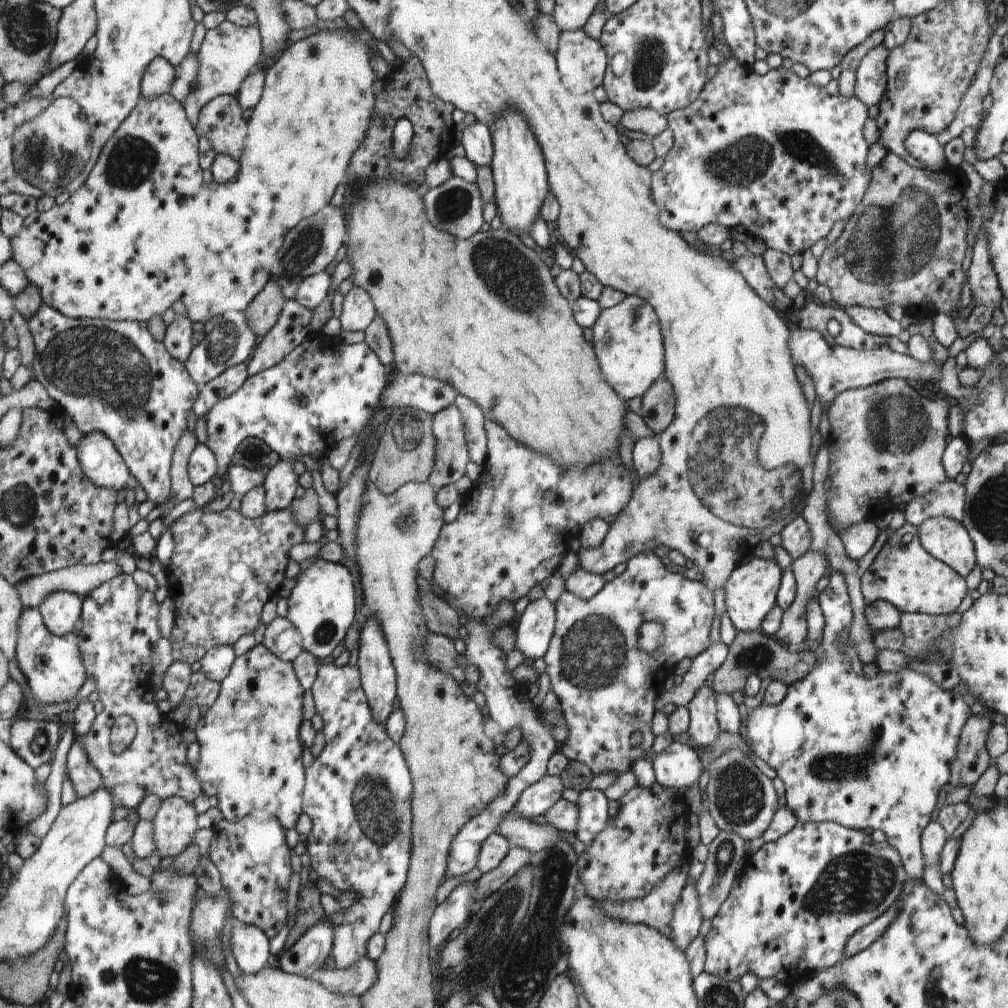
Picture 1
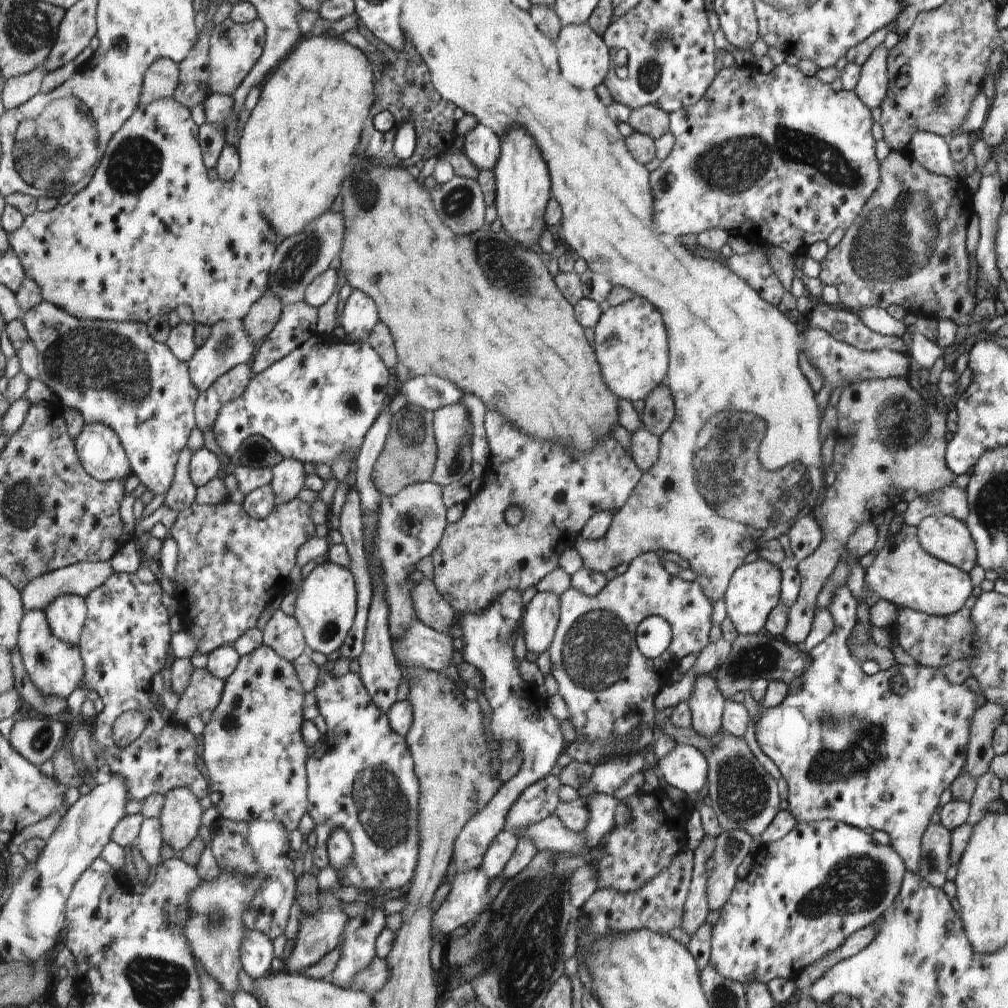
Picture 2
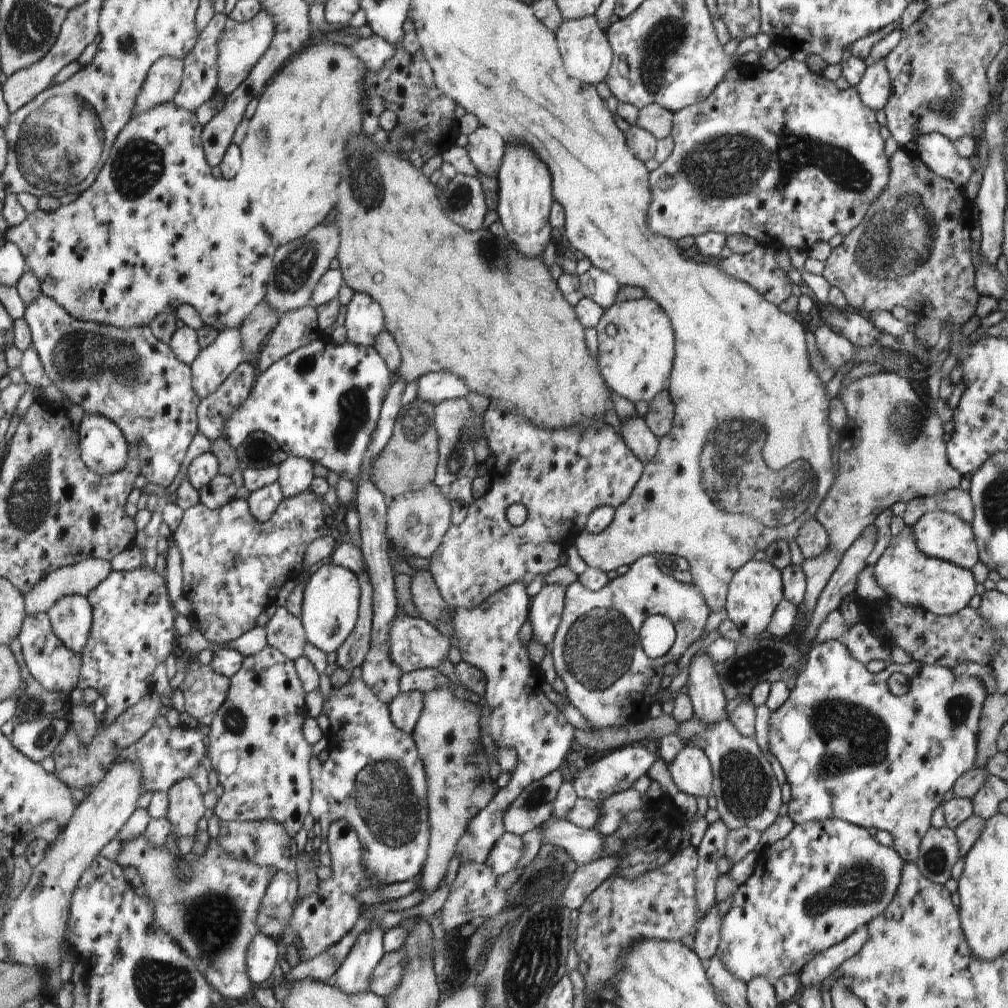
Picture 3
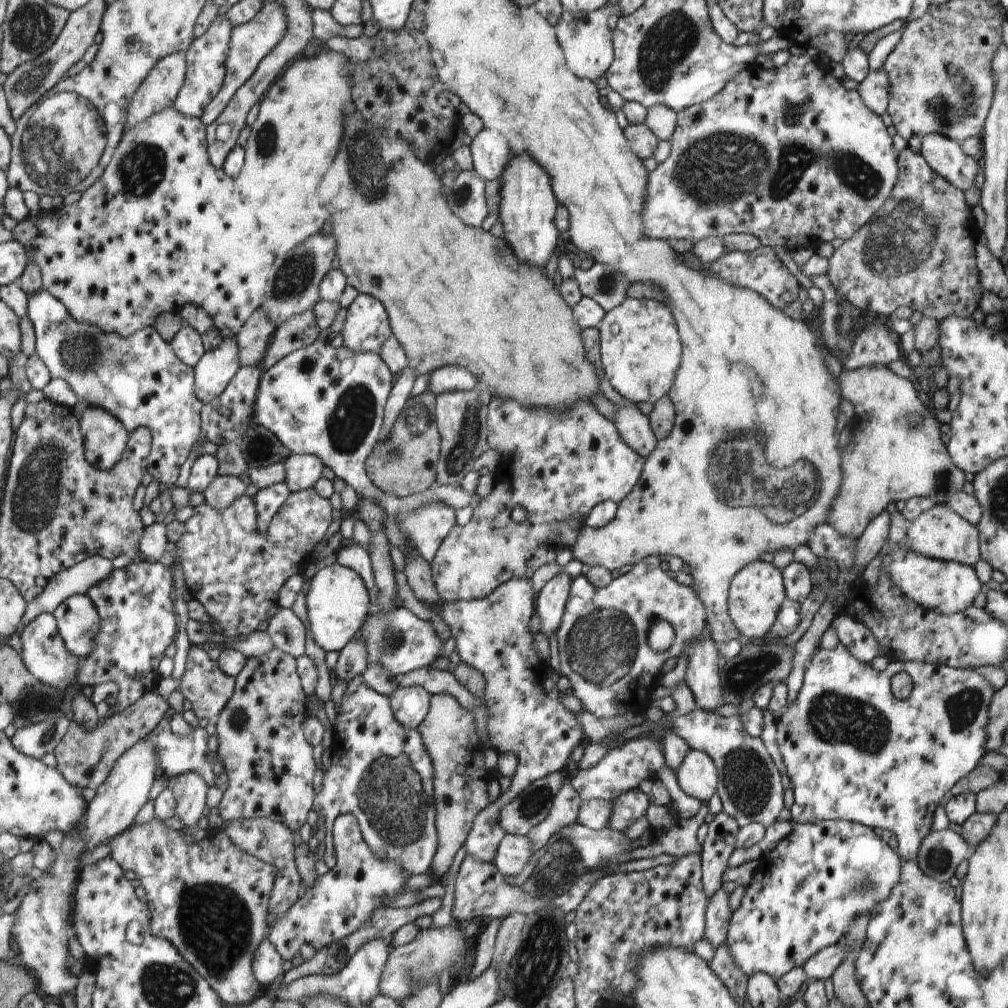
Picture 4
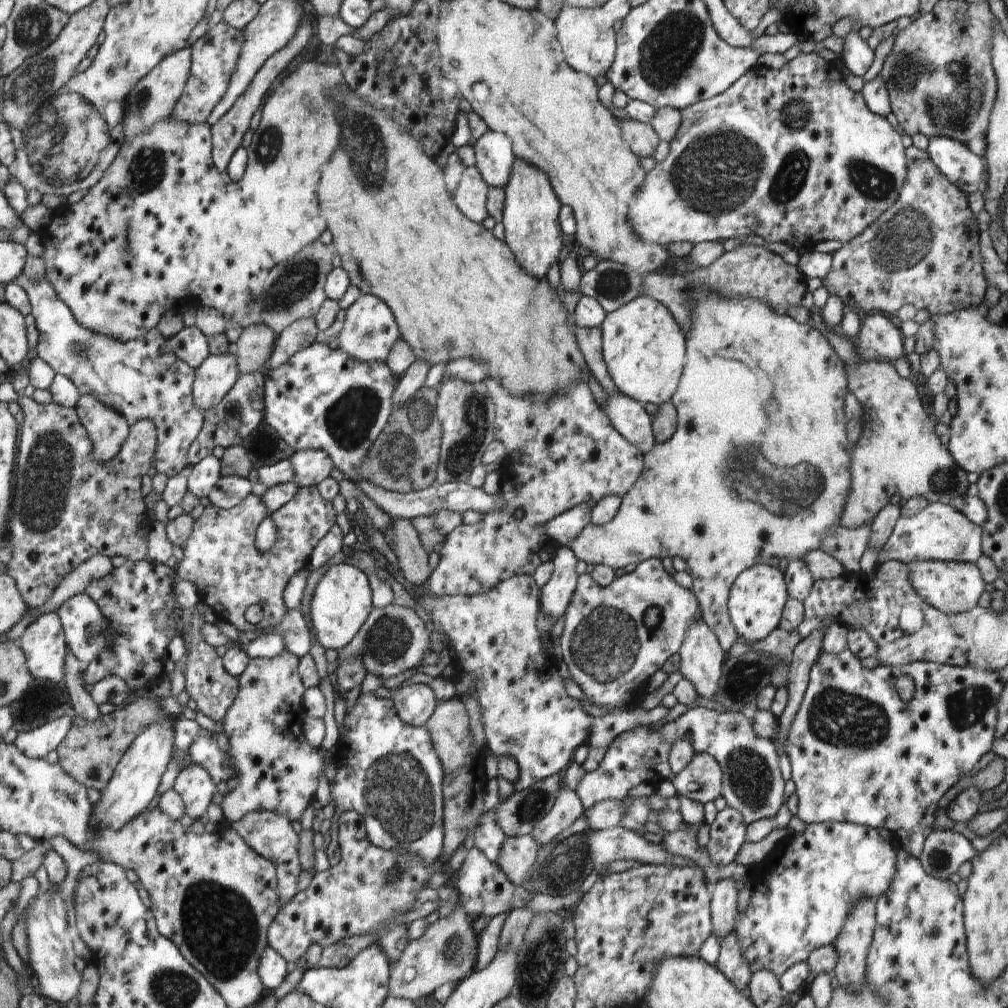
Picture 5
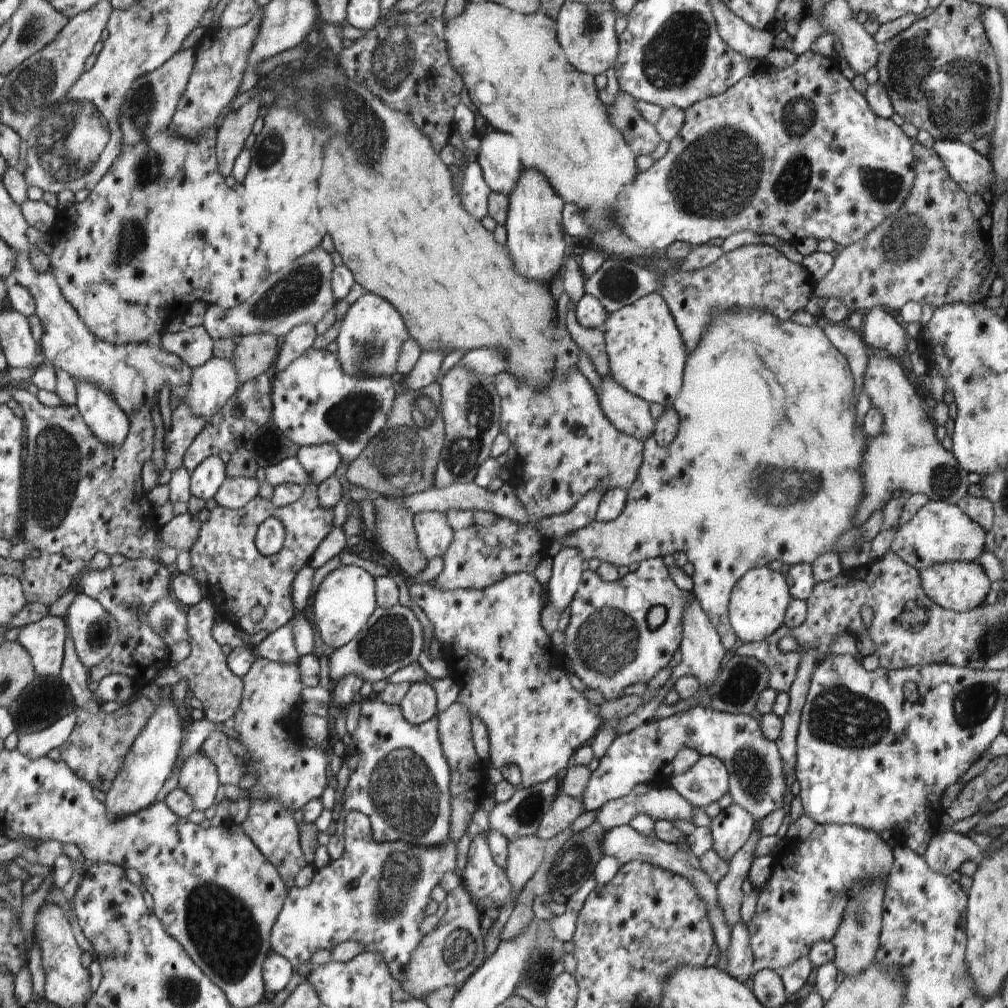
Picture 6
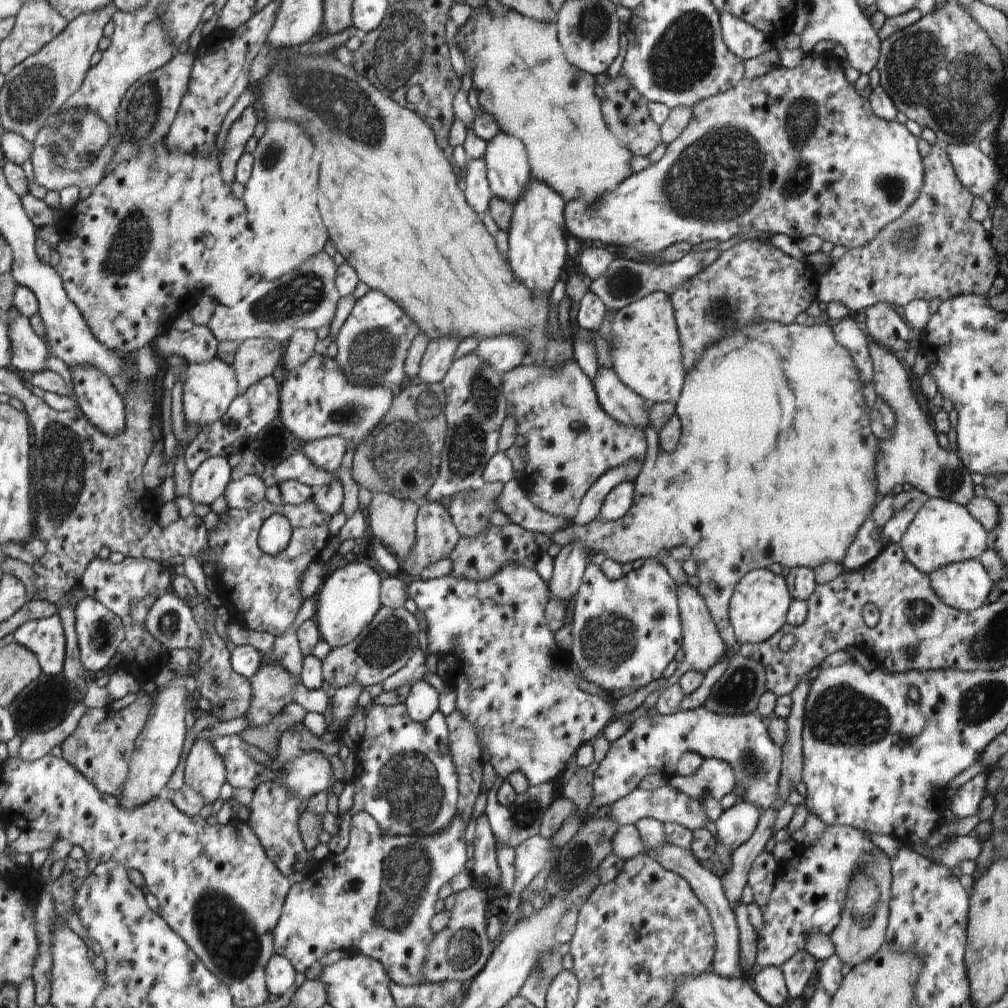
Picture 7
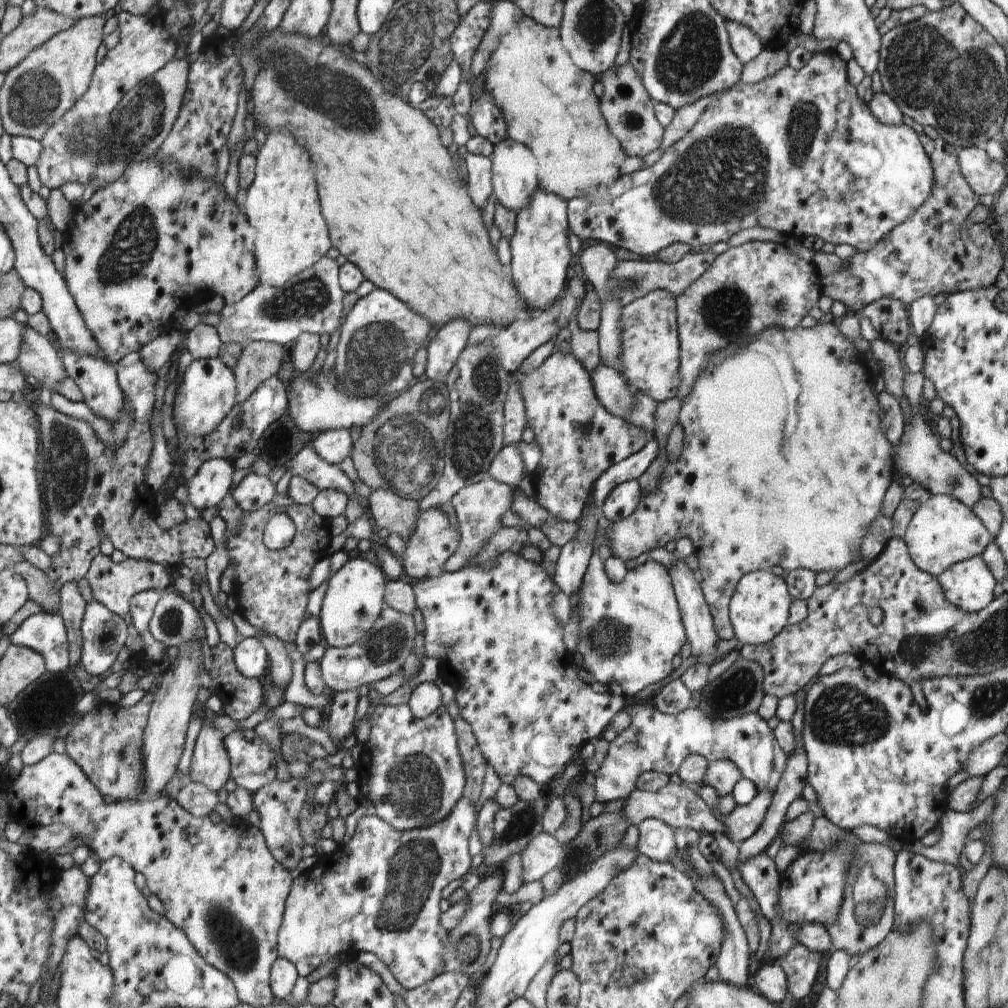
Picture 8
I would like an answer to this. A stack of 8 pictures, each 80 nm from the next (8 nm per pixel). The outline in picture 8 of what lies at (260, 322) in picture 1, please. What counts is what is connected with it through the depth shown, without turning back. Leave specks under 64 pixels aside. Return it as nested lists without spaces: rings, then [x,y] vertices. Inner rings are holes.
[[[256,340],[245,344],[234,368],[237,403],[246,401],[264,380],[275,376],[282,358],[282,346],[278,343]]]

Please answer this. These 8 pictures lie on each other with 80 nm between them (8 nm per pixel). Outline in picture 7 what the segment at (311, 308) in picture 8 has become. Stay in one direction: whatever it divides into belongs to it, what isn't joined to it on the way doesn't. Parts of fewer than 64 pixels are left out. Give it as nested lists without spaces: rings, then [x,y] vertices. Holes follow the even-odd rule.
[[[326,252],[308,258],[298,269],[284,273],[276,280],[259,282],[252,294],[240,301],[240,306],[216,305],[207,327],[222,341],[267,338],[278,342],[288,342],[295,330],[310,328],[318,330],[328,326],[336,312],[336,302],[340,298],[338,288],[334,288],[334,276],[338,276],[336,265]]]

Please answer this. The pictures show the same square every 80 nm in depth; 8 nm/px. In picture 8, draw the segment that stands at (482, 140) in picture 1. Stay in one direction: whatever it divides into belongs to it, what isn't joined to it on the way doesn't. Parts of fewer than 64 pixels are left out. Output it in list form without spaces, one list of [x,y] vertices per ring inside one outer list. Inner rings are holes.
[[[508,136],[506,140],[497,142],[493,145],[491,161],[492,198],[498,202],[498,204],[516,213],[527,208],[530,202],[532,202],[534,192],[538,190],[539,186],[538,159],[535,157],[532,150],[524,146],[524,143],[512,140],[510,136]]]

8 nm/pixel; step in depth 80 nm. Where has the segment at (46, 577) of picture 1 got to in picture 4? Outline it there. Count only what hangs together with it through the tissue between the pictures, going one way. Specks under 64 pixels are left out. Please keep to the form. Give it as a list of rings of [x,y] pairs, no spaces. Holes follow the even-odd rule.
[[[95,555],[75,566],[58,572],[44,590],[28,604],[23,617],[23,626],[30,624],[36,616],[52,613],[66,598],[73,595],[87,594],[88,590],[113,572],[112,562]]]

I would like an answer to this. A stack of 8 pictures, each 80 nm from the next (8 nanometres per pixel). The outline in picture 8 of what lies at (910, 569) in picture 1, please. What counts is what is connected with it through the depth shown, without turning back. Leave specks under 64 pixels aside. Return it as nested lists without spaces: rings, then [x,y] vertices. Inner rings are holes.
[[[981,555],[957,562],[936,578],[948,602],[963,611],[981,611],[994,600],[997,582]]]

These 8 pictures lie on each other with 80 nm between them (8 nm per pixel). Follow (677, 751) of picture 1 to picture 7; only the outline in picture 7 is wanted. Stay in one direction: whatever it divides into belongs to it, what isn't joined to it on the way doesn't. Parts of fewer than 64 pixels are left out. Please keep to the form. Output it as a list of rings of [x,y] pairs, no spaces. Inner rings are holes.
[[[707,758],[703,759],[693,775],[683,777],[676,773],[668,778],[668,784],[700,802],[703,802],[704,796],[720,800],[735,790],[736,775],[726,761]]]

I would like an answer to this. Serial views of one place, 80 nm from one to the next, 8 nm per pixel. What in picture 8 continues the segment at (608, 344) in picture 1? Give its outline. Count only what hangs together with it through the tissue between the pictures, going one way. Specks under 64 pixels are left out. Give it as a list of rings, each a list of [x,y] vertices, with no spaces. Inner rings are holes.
[[[664,289],[650,291],[646,296],[634,299],[622,310],[622,366],[619,373],[633,390],[651,396],[656,402],[664,402],[678,394],[678,387],[682,382],[680,370],[680,342],[678,329],[678,310],[676,296]]]

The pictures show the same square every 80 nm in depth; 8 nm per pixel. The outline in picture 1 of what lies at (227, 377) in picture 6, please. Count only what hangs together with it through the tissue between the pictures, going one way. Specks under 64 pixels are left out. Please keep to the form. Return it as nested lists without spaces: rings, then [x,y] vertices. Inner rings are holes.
[[[227,312],[220,314],[204,325],[205,340],[202,340],[191,352],[191,356],[185,363],[188,374],[196,383],[206,385],[220,376],[229,367],[246,362],[252,356],[252,350],[256,346],[256,336],[248,328],[243,312]]]

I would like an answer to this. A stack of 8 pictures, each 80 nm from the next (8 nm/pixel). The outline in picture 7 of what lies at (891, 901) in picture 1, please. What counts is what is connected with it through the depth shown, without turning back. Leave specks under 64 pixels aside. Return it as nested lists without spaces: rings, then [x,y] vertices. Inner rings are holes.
[[[832,824],[798,858],[788,861],[776,875],[766,904],[761,906],[764,926],[759,932],[755,966],[775,966],[780,969],[796,953],[806,950],[809,935],[832,934],[842,920],[846,896],[852,890],[852,875],[876,857],[879,850],[864,830]]]

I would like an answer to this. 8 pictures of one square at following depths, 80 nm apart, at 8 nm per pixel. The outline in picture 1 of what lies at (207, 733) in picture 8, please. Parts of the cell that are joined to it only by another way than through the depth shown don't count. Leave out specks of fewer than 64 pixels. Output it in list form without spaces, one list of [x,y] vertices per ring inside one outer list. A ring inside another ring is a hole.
[[[170,796],[162,801],[154,820],[154,842],[160,856],[180,854],[194,840],[196,812],[194,804],[180,796]]]

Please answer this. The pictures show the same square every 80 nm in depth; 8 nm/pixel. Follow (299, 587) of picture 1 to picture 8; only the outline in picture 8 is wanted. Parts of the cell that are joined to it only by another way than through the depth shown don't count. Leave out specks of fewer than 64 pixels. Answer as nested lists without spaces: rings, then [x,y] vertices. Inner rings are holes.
[[[358,553],[330,578],[325,590],[319,621],[323,642],[330,647],[347,647],[359,641],[380,618],[385,604],[387,581],[377,562],[363,558]]]

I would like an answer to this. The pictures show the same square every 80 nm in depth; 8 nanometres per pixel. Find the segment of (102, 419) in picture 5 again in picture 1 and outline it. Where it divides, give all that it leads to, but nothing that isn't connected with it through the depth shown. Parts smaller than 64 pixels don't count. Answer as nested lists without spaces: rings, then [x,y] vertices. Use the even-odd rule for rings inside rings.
[[[90,432],[80,439],[76,451],[83,466],[84,474],[96,486],[124,490],[130,488],[133,479],[127,463],[120,456],[112,440],[102,432]]]

